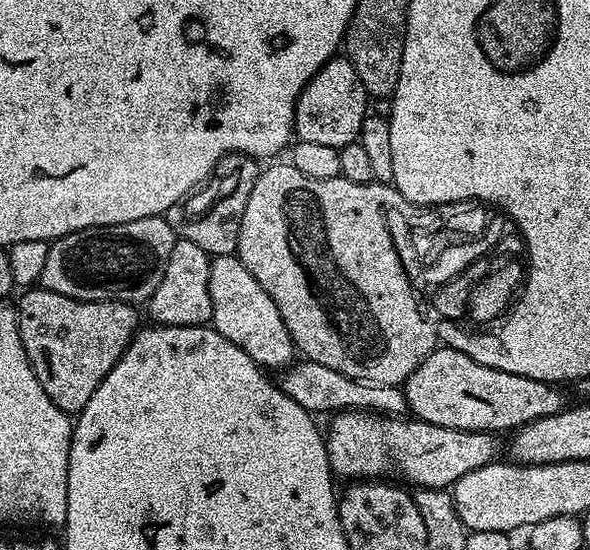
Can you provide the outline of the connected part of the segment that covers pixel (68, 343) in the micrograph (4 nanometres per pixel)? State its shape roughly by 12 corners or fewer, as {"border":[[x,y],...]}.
{"border":[[35,286],[18,329],[44,394],[88,406],[140,327],[119,300]]}

